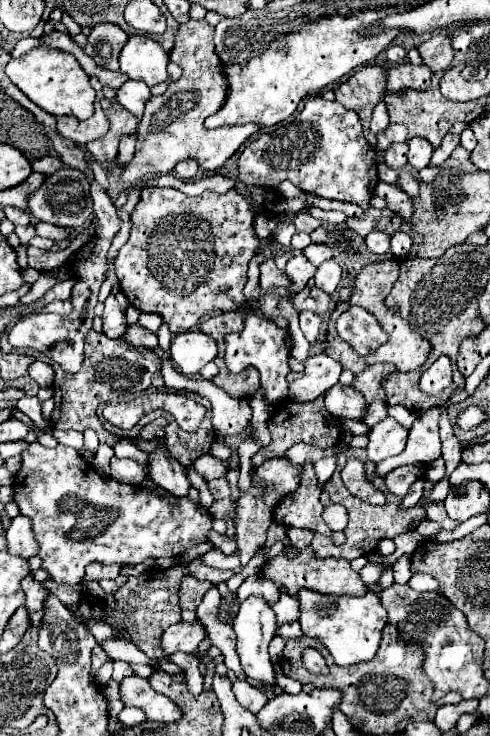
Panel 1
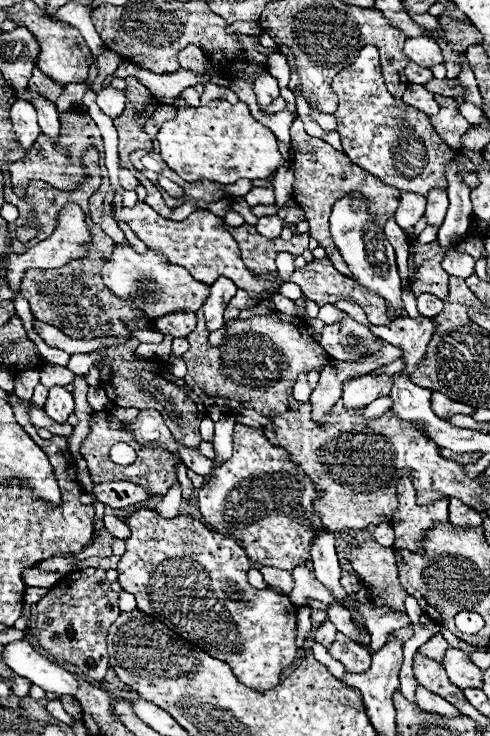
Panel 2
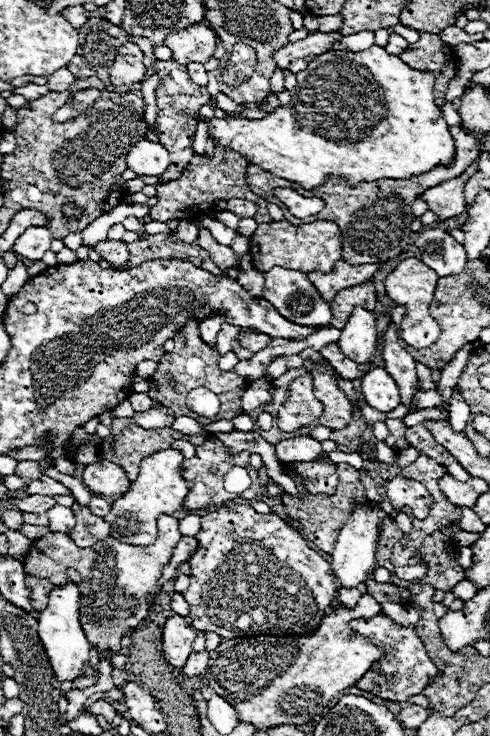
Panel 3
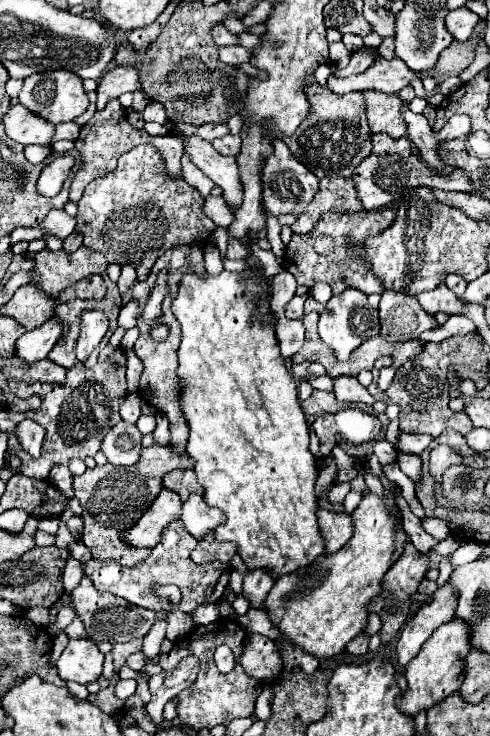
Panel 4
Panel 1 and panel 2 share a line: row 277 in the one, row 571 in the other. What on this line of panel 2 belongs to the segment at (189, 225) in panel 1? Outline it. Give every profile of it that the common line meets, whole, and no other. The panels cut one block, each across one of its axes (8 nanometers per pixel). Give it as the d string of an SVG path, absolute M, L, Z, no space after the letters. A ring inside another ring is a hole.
M138 508L124 524L130 528L130 538L126 538L126 552L118 564L118 582L124 592L136 596L138 608L172 628L176 634L184 636L198 648L204 648L210 656L230 664L234 676L260 692L266 692L280 684L282 668L290 666L298 654L296 646L296 606L288 596L274 592L270 588L258 590L246 582L246 570L250 568L250 558L244 548L220 532L206 528L200 520L190 520L190 516L164 518L156 510Z

